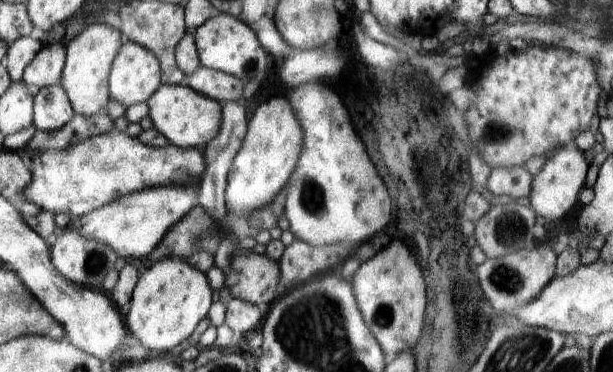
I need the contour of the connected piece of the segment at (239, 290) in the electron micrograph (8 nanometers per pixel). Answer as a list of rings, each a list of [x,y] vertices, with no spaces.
[[[248,251],[242,256],[235,255],[232,266],[228,268],[225,284],[230,290],[230,297],[258,304],[268,304],[276,296],[276,284],[280,278],[280,270],[276,260],[266,254],[258,255]]]

